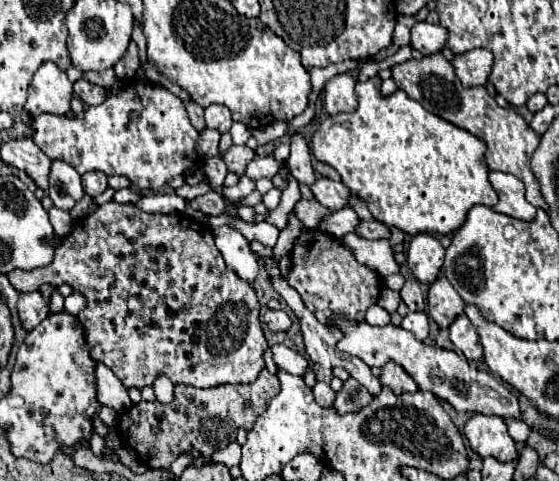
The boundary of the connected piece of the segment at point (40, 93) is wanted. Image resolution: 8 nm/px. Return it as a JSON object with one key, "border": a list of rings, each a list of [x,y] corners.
{"border":[[[44,62],[30,82],[30,94],[24,110],[32,118],[44,112],[68,114],[72,94],[72,82],[66,78],[66,72],[54,66],[54,62]]]}

